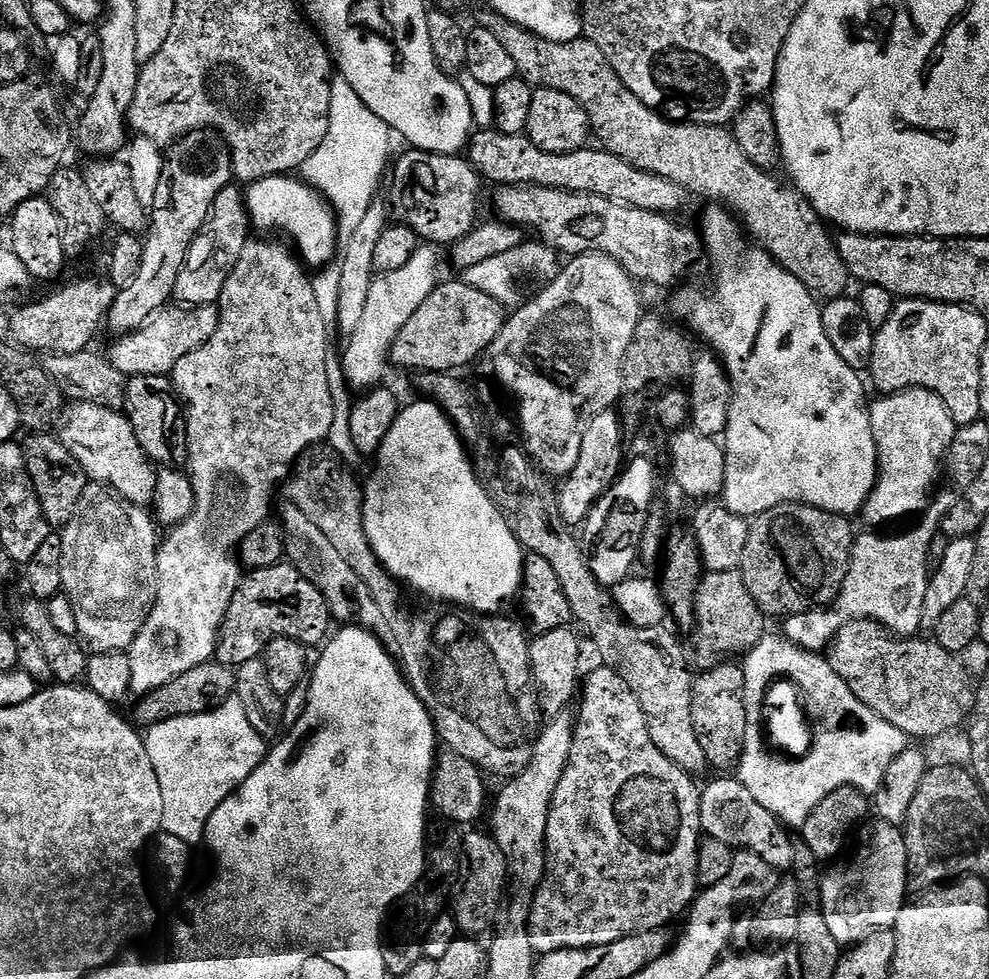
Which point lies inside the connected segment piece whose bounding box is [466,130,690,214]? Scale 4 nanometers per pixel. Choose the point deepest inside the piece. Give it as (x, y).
(504, 158)

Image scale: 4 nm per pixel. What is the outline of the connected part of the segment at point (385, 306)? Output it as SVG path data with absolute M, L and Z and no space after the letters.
M421 243L419 250L399 270L390 270L377 275L372 281L369 297L358 328L347 337L348 345L342 348L343 368L348 386L352 390L371 390L381 383L380 380L390 369L392 344L396 335L410 322L410 317L426 298L436 289L440 276L440 256L433 245Z

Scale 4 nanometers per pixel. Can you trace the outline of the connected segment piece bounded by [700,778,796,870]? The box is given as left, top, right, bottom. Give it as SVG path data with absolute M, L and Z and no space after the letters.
M739 779L712 780L703 785L700 794L700 815L702 828L709 837L728 843L733 850L753 852L777 870L792 868L796 864L796 848L792 845L789 829L780 823Z

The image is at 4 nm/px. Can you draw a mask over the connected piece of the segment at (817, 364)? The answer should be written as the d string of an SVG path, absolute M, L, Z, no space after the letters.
M763 247L744 248L741 252L732 252L720 264L716 272L716 296L699 296L696 292L680 292L672 300L671 315L677 321L689 320L692 323L691 331L697 337L708 336L711 347L716 356L723 361L724 369L732 382L732 407L730 437L732 436L732 449L727 449L729 459L728 480L724 484L722 493L723 507L734 514L745 518L755 518L761 512L768 512L780 504L809 504L839 516L855 517L868 501L868 495L876 484L878 461L876 458L876 443L870 426L866 400L864 404L864 384L861 373L855 372L846 362L842 362L838 350L826 338L826 326L822 324L821 305L812 291L794 274L787 272L781 264Z

